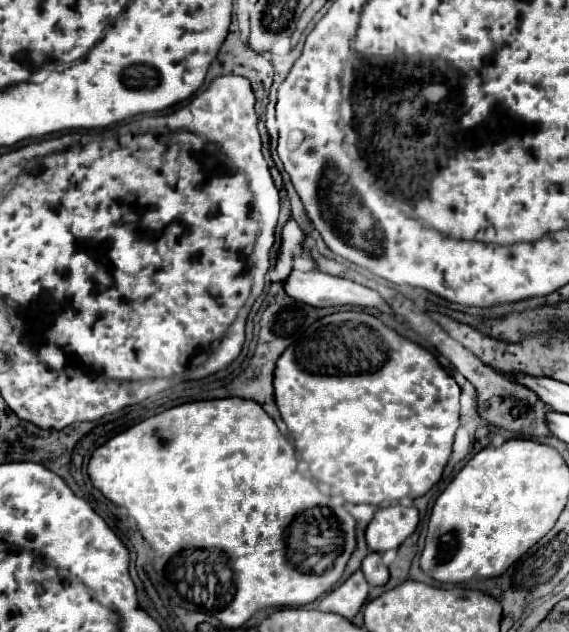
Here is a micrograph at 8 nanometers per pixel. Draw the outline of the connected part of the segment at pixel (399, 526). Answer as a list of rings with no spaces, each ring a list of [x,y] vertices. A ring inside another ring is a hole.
[[[400,504],[376,510],[366,528],[366,542],[372,552],[396,550],[416,530],[418,510]]]

